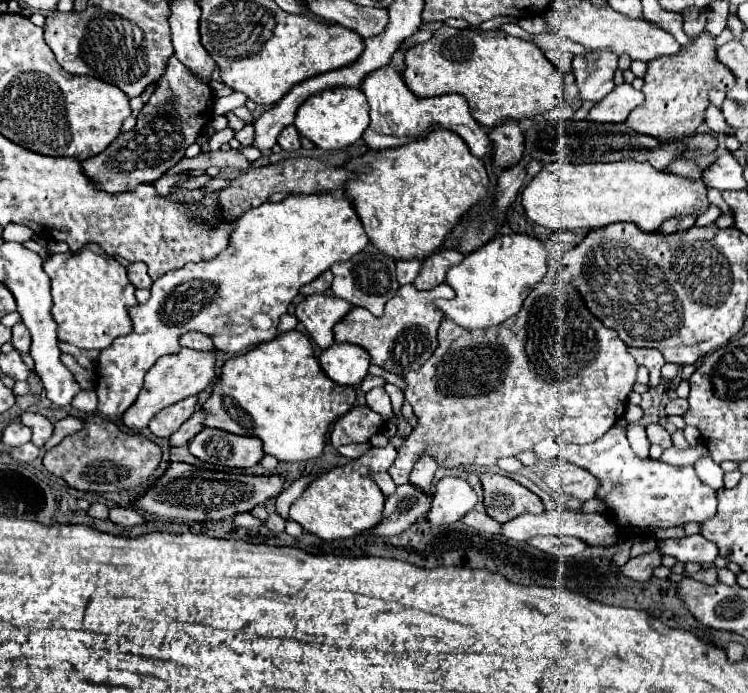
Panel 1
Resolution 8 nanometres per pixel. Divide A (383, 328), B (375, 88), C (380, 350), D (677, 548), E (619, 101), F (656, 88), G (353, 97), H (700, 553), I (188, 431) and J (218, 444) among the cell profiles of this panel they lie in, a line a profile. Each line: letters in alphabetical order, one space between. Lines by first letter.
A C
B
D H
E
F
G
I
J

